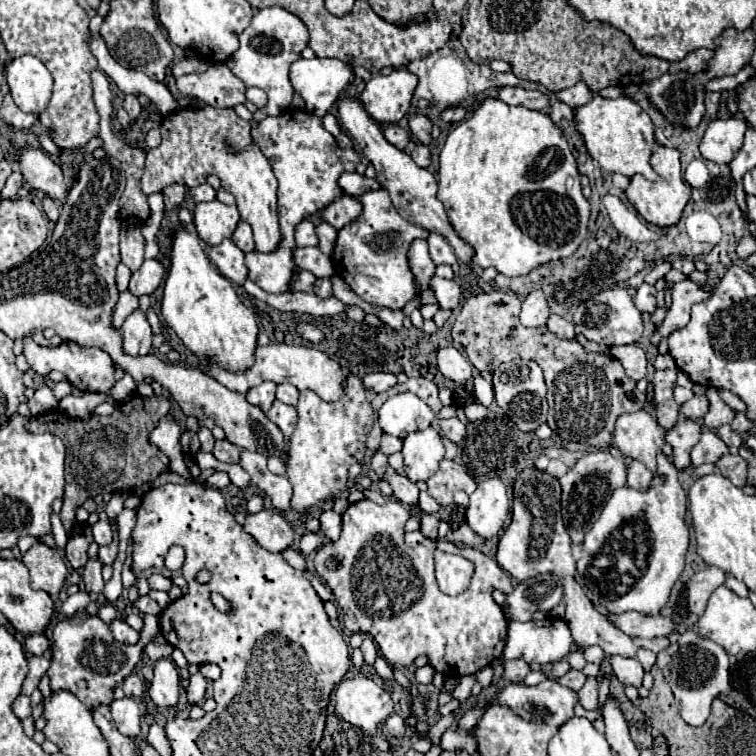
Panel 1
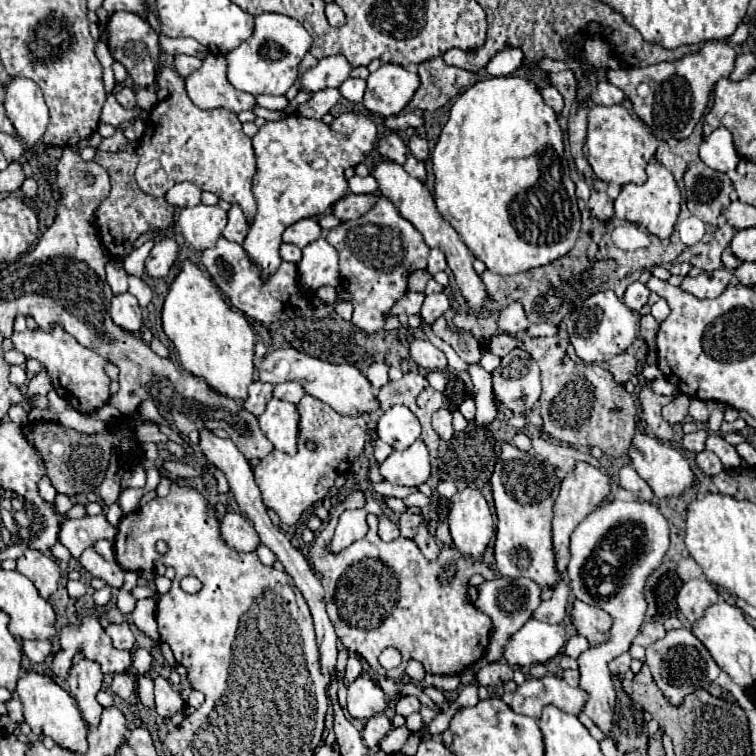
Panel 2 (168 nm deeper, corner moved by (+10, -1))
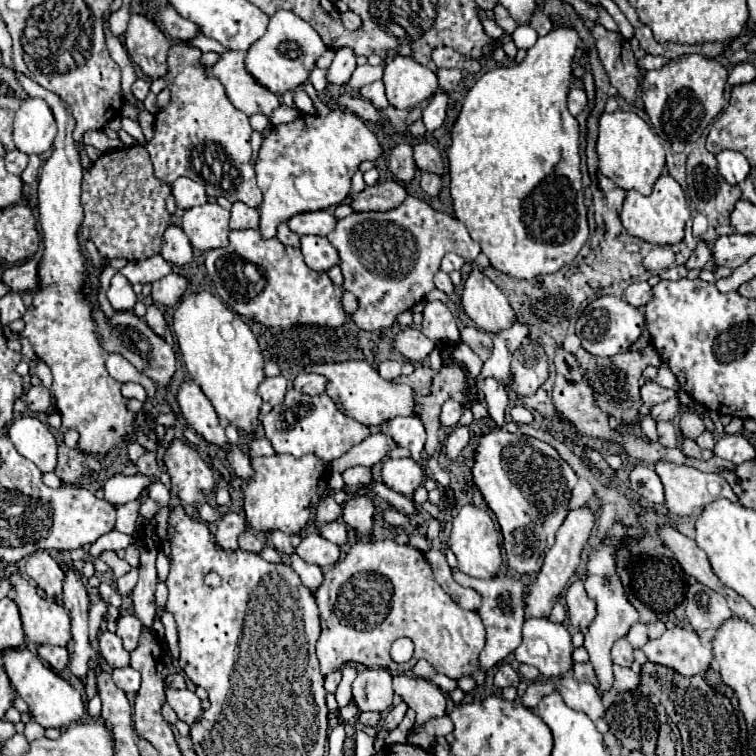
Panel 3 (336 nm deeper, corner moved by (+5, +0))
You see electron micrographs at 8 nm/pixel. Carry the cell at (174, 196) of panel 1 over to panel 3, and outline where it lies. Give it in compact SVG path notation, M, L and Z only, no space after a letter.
M128 147L104 153L82 181L82 237L96 243L102 257L140 261L158 255L162 235L170 225L166 199L170 187L152 175L144 147Z

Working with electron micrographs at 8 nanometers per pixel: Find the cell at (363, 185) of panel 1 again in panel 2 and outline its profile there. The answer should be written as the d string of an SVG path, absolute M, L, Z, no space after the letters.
M369 174L369 176L353 176L351 180L349 180L349 190L351 192L355 192L355 194L373 194L373 192L377 192L379 190L379 186L377 186L377 180Z

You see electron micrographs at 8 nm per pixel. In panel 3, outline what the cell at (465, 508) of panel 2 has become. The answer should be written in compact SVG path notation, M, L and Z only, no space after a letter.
M468 503L460 509L460 513L456 515L454 523L452 523L452 535L448 541L450 549L454 551L456 559L458 559L458 567L462 573L470 575L470 577L478 577L478 579L488 579L494 577L502 565L502 555L500 555L500 543L498 543L498 531L496 525L492 521L492 517L482 511L480 507Z

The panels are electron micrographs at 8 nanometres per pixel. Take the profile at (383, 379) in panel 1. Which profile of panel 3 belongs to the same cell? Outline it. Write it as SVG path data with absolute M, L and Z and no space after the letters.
M384 361L384 363L378 365L378 373L380 373L382 379L386 379L386 381L394 381L396 377L402 375L402 371L400 371L400 363L396 363L396 361Z

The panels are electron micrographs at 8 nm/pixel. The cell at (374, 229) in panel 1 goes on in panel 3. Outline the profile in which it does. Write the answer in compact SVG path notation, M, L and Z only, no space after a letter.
M412 195L390 211L352 213L340 219L336 229L328 235L328 241L340 255L340 269L344 275L342 287L358 299L358 309L352 319L364 331L392 327L398 313L422 301L434 289L432 279L446 253L458 253L468 261L474 261L480 253L480 245L470 239L466 227L458 219L434 211L428 203Z

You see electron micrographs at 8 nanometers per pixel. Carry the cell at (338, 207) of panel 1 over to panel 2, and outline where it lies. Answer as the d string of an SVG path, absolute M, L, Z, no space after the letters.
M345 194L335 206L333 206L333 214L345 222L345 220L353 220L353 218L359 218L363 216L365 212L369 212L375 202L377 202L379 194Z

